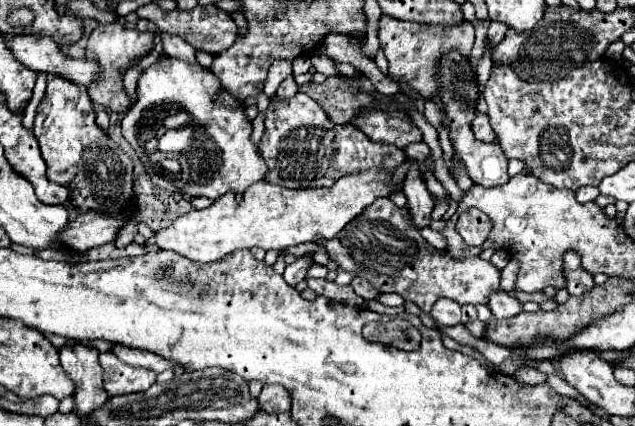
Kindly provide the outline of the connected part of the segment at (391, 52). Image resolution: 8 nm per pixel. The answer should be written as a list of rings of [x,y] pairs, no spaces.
[[[382,16],[378,38],[390,64],[388,76],[392,80],[406,80],[422,96],[432,98],[432,94],[436,92],[436,72],[438,72],[436,60],[452,48],[456,48],[462,56],[470,56],[474,44],[474,28],[472,26],[420,26],[412,22],[394,20],[390,16]]]

